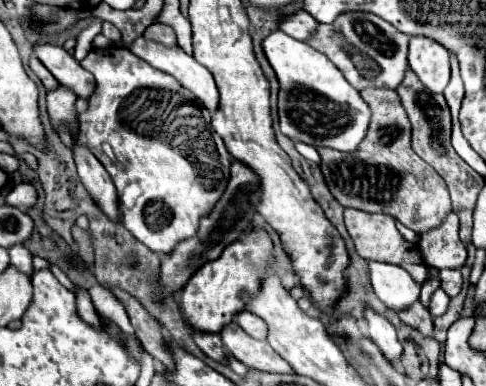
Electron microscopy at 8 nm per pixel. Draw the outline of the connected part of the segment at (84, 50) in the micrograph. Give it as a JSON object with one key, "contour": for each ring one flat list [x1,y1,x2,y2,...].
{"contour":[[95,19,85,31,79,33,79,37,77,37,77,45,75,45,75,59,77,59,77,61,81,61,81,59,89,53,93,37,101,31,101,23,103,23,101,19]]}

